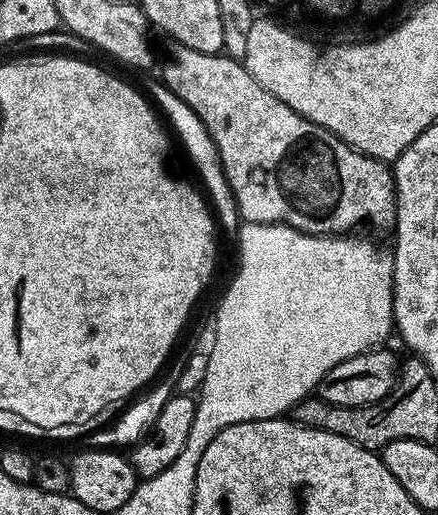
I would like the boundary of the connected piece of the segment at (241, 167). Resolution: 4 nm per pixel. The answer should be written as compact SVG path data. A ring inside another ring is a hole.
M185 49L179 50L179 52L179 55L171 63L163 65L162 74L160 74L161 83L168 90L171 90L176 97L180 97L184 104L190 106L196 115L200 117L200 121L207 127L207 131L218 150L223 172L230 183L231 193L234 194L235 205L238 206L238 214L245 222L285 223L287 227L295 227L297 231L303 231L309 235L345 235L353 232L357 228L354 226L361 219L367 219L374 227L393 228L394 209L396 206L394 176L391 168L383 160L374 159L371 155L355 151L353 147L349 147L343 139L336 137L328 129L308 121L308 117L296 113L296 109L288 109L288 105L284 105L284 101L280 101L280 97L272 97L272 93L268 93L268 89L264 89L264 85L260 85L260 81L256 81L256 77L252 77L252 73L248 73L248 69L239 60L231 59L225 53L209 55L208 53L187 51Z

